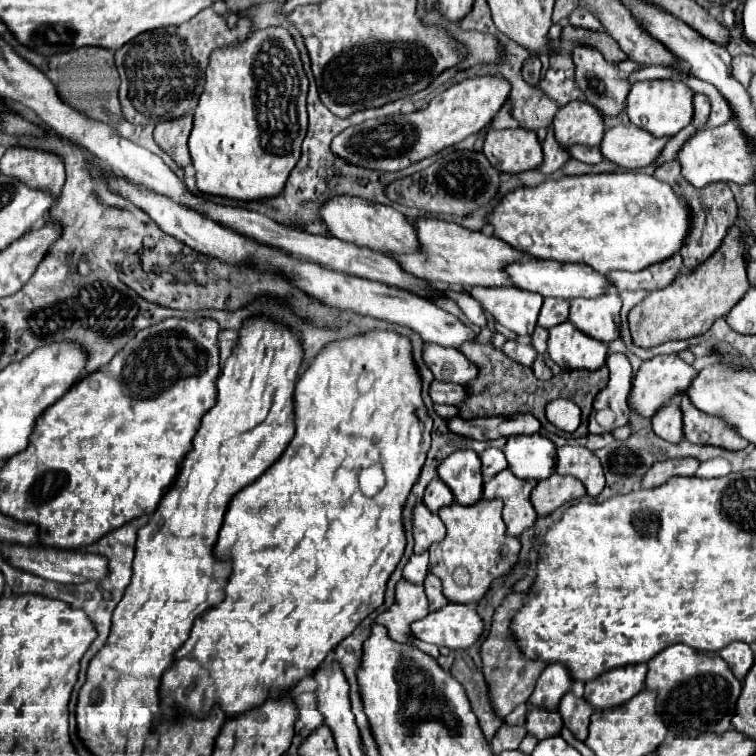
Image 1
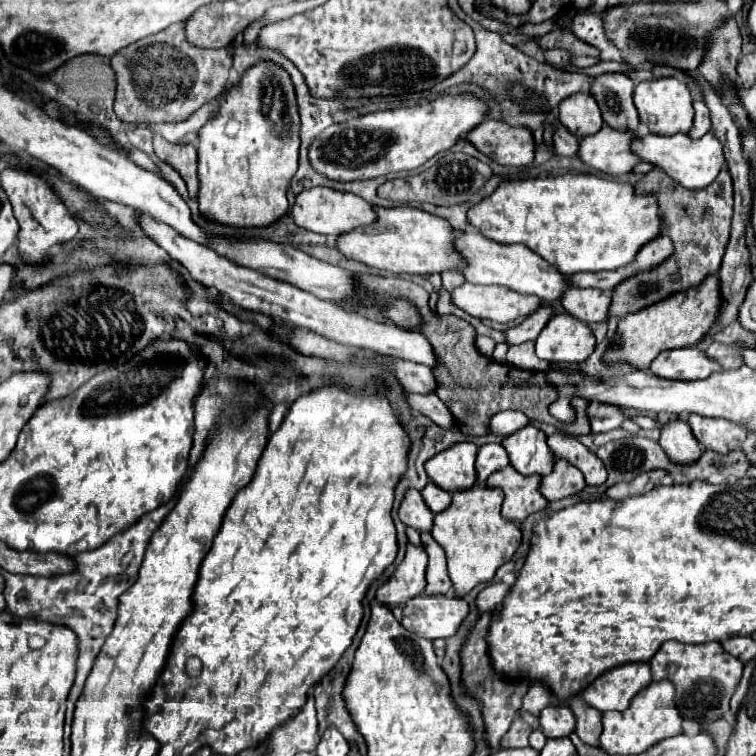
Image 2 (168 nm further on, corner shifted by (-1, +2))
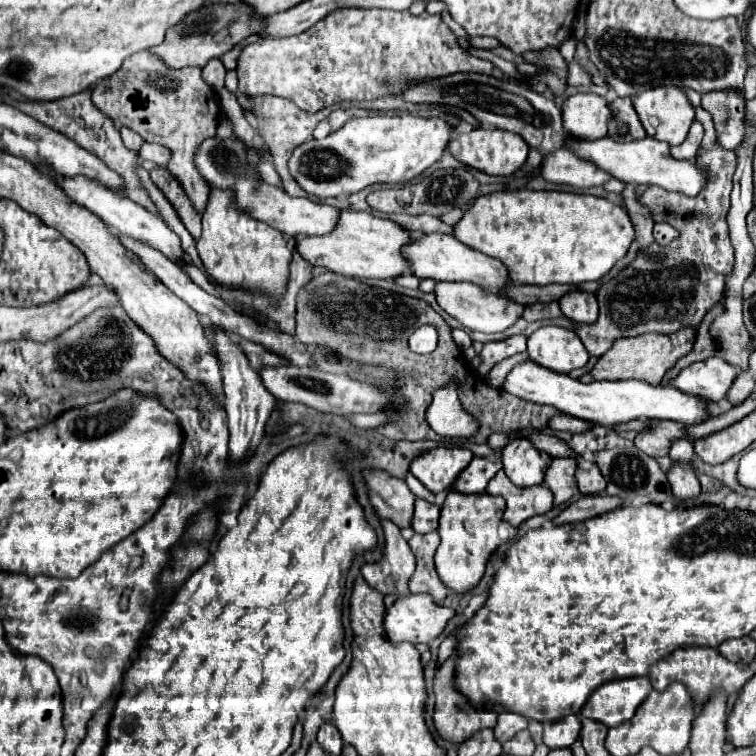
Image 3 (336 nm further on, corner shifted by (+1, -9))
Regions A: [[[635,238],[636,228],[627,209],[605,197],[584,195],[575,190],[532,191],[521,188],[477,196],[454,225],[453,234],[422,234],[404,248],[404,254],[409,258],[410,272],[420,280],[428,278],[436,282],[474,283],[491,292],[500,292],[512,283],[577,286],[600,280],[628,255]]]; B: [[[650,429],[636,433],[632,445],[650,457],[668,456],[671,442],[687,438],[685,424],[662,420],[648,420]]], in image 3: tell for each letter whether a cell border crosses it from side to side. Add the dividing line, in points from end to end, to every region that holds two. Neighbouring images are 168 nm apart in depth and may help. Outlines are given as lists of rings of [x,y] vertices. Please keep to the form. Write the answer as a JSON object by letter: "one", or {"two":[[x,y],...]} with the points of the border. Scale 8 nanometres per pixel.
{"A":{"two":[[454,233],[457,238],[472,248],[498,258],[508,270],[508,277],[512,282]]},"B":"one"}

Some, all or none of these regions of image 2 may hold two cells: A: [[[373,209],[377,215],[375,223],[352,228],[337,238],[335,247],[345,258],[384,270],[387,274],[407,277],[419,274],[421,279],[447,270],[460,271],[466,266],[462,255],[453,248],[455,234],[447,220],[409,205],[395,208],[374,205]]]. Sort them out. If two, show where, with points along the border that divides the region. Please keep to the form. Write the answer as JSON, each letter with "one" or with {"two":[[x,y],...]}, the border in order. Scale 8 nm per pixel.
{"A":"one"}

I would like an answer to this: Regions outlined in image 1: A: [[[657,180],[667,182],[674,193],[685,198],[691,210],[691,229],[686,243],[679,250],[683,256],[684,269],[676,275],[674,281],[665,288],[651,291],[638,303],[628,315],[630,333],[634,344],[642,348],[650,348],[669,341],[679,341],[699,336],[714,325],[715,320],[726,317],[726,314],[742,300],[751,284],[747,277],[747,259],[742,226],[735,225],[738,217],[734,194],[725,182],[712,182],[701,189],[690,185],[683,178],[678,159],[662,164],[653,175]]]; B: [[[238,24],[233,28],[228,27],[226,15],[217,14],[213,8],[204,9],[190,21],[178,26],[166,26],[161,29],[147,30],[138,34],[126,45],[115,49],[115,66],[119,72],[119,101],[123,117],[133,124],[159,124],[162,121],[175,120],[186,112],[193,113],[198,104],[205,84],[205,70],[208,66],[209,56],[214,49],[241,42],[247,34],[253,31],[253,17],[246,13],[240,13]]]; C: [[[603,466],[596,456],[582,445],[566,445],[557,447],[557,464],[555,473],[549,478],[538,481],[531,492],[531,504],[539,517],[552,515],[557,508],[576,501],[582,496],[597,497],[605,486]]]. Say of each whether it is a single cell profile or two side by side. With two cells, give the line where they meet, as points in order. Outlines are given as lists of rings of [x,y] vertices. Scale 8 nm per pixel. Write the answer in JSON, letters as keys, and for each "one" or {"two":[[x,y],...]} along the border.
{"A":{"two":[[734,225],[727,230],[713,253],[691,269],[684,268]]},"B":"one","C":{"two":[[555,473],[573,475],[587,492]]}}

